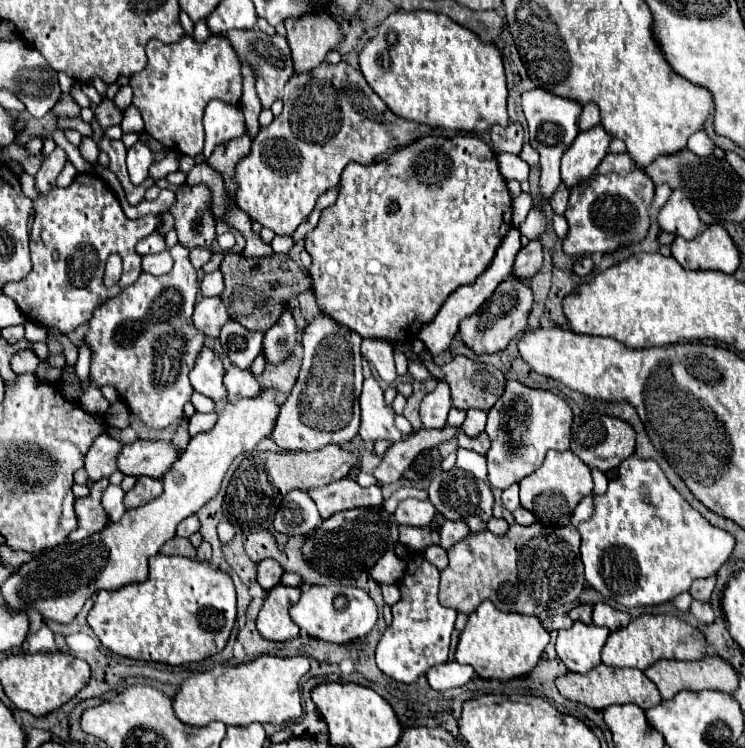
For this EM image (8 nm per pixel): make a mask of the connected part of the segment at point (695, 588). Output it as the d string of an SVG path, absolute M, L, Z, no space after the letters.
M708 577L708 579L696 579L690 587L690 595L696 601L708 601L712 595L712 589L716 585L716 577Z

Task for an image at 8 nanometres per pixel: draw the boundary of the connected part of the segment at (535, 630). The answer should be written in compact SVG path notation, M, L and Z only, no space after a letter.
M482 601L480 607L468 617L466 629L460 635L456 647L456 661L460 665L470 665L484 679L514 679L528 675L540 661L550 635L542 623L532 615L504 613L492 605L492 601Z

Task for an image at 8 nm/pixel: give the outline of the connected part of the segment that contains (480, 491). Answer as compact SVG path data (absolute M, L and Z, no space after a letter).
M454 467L452 471L442 471L438 477L432 479L428 487L428 495L432 505L448 519L448 521L464 521L470 527L470 533L480 533L486 529L488 521L492 519L492 505L494 495L486 481L472 477L470 473Z

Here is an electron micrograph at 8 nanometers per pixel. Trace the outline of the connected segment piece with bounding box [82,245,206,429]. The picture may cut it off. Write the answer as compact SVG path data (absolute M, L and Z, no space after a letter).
M174 245L170 249L170 255L174 257L174 269L162 277L142 273L134 285L130 285L118 297L112 297L108 303L96 309L96 313L88 321L88 331L82 339L82 345L86 345L92 353L90 381L96 387L112 385L128 405L130 413L150 429L166 429L184 419L184 405L194 393L192 383L188 381L188 373L194 367L196 355L206 339L192 325L192 311L198 293L198 275L196 269L190 265L188 253L190 251L182 245Z

